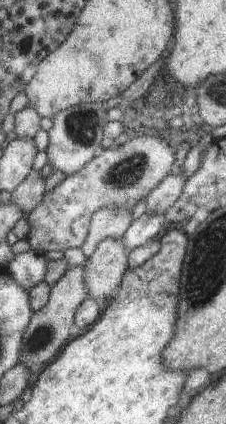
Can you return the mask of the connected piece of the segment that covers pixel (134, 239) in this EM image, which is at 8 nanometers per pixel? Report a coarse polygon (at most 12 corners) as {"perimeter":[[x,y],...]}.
{"perimeter":[[142,214],[129,224],[121,245],[129,252],[161,234],[164,215]]}

